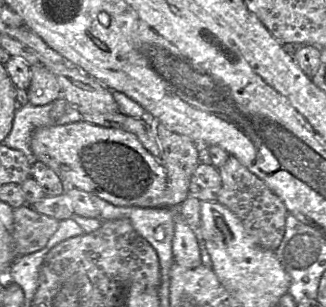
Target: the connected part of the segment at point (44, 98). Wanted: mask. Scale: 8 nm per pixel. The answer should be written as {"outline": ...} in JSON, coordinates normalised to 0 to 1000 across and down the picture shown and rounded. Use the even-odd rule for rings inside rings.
{"outline":[[[132,212],[92,215],[92,248],[83,300],[95,342],[135,345],[190,313],[178,261]]]}

